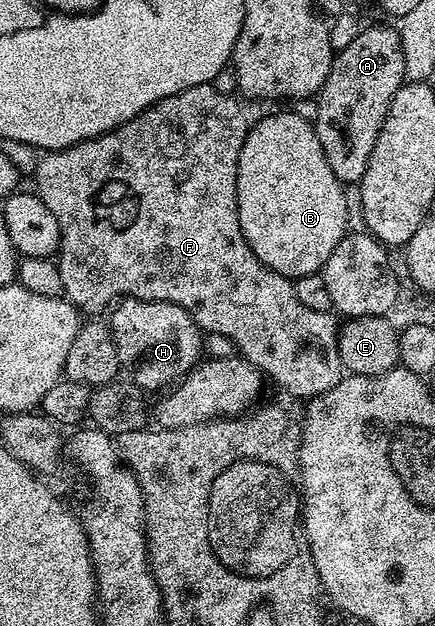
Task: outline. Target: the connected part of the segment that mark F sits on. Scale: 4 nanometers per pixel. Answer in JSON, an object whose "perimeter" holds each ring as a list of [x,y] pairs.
{"perimeter":[[[215,84],[195,85],[181,93],[170,95],[161,101],[155,101],[146,111],[142,111],[134,119],[122,123],[118,128],[103,133],[101,137],[91,137],[69,149],[53,149],[45,152],[37,160],[34,180],[36,196],[50,207],[54,219],[58,219],[60,228],[60,252],[58,264],[60,266],[63,296],[67,301],[76,306],[84,315],[100,315],[104,308],[107,310],[113,303],[125,297],[137,297],[143,301],[165,301],[182,307],[192,316],[201,330],[226,335],[235,343],[239,356],[246,358],[255,369],[265,374],[269,382],[272,381],[284,393],[292,397],[311,399],[330,391],[345,376],[346,370],[340,352],[338,339],[340,330],[338,321],[332,313],[310,311],[303,303],[298,303],[298,295],[294,295],[292,281],[275,273],[266,267],[250,251],[246,239],[240,230],[238,219],[238,155],[242,155],[242,143],[246,139],[250,128],[250,121],[244,118],[244,109],[228,93],[215,89]]]}

